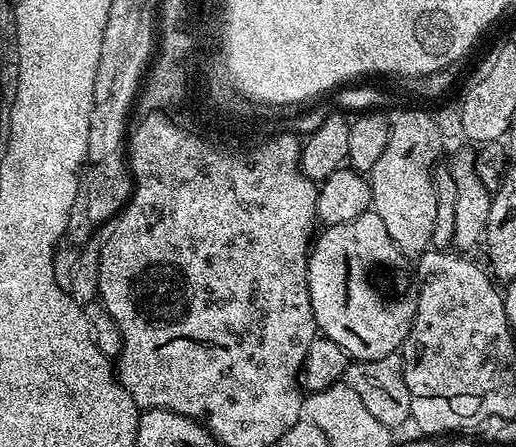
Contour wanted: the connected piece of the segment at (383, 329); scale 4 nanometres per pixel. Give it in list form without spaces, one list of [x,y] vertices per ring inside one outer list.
[[[372,211],[351,223],[328,226],[324,232],[312,242],[309,255],[311,311],[318,330],[339,343],[353,361],[374,361],[398,352],[417,310],[410,262],[387,235],[383,219]]]

